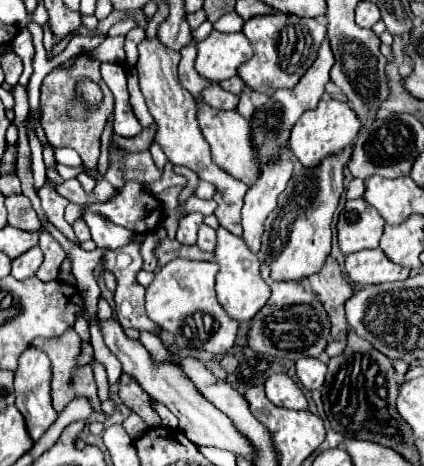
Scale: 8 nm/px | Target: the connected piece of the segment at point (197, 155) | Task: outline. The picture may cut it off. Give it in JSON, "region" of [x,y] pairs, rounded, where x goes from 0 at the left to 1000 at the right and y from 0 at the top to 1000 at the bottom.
{"region":[[[342,79],[323,101],[328,101],[328,131],[318,144],[328,157],[328,182],[347,212],[347,230],[375,268],[366,307],[384,320],[384,328],[394,333],[394,341],[408,354],[436,354],[436,358],[455,363],[469,376],[469,384],[498,388],[512,401],[512,414],[502,427],[517,436],[517,444],[507,453],[517,483],[540,491],[550,504],[568,504],[573,491],[568,491],[564,453],[573,444],[573,423],[587,401],[578,393],[550,384],[540,371],[531,371],[521,358],[512,358],[502,350],[498,328],[493,328],[493,307],[469,285],[469,264],[460,251],[460,208],[446,195],[436,195],[436,187],[427,187],[422,165],[417,165],[417,139],[422,139],[427,114],[399,109],[399,101],[375,92],[370,79],[361,79],[361,84]]]}

